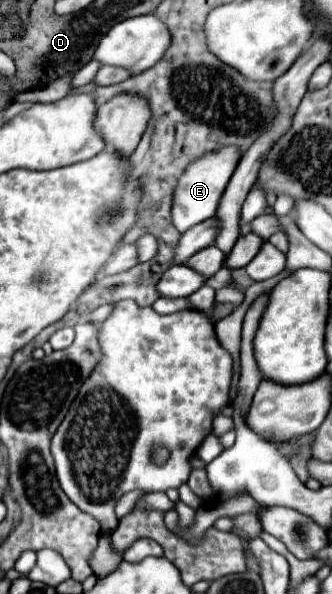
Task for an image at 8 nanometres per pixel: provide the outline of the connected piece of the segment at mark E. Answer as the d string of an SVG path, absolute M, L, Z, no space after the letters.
M220 148L220 152L210 152L208 156L202 156L200 160L192 162L186 168L184 176L178 180L178 186L174 192L174 204L172 204L172 222L180 232L190 230L192 226L196 226L216 214L224 188L226 188L238 160L240 160L240 152L236 148Z

